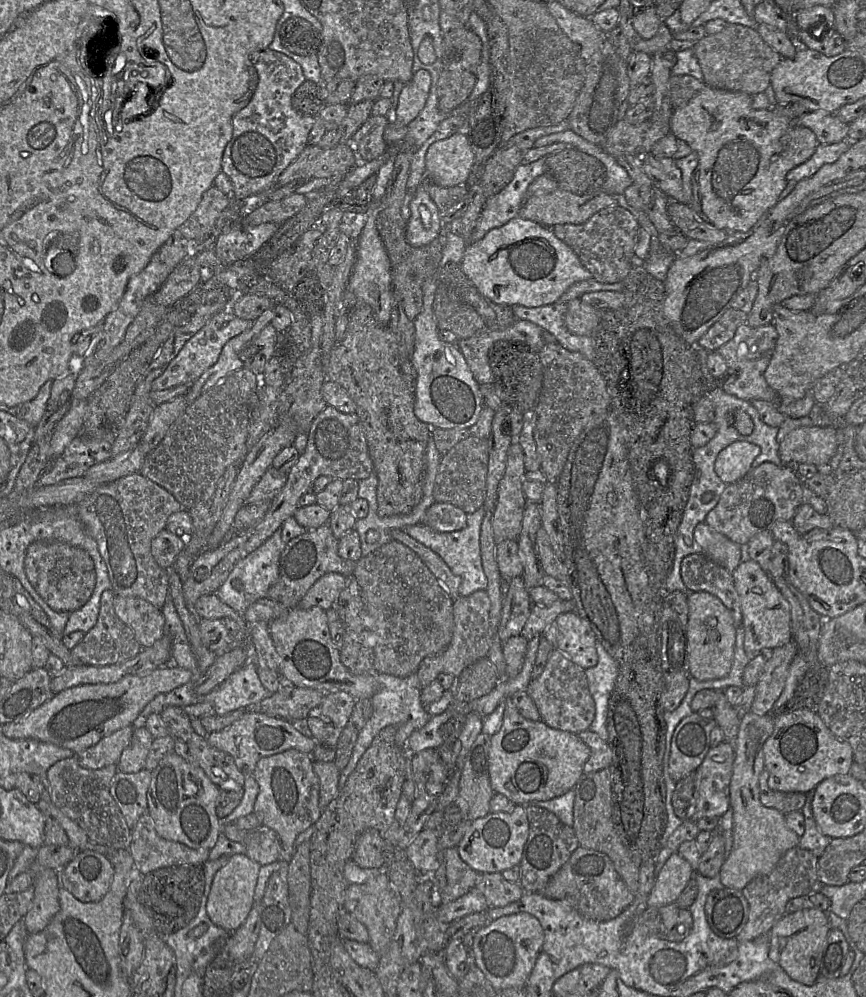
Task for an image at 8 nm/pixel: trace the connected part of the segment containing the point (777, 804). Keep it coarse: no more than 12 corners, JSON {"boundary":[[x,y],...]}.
{"boundary":[[770,773],[759,777],[760,801],[784,815],[801,811],[806,793],[769,788]]}

